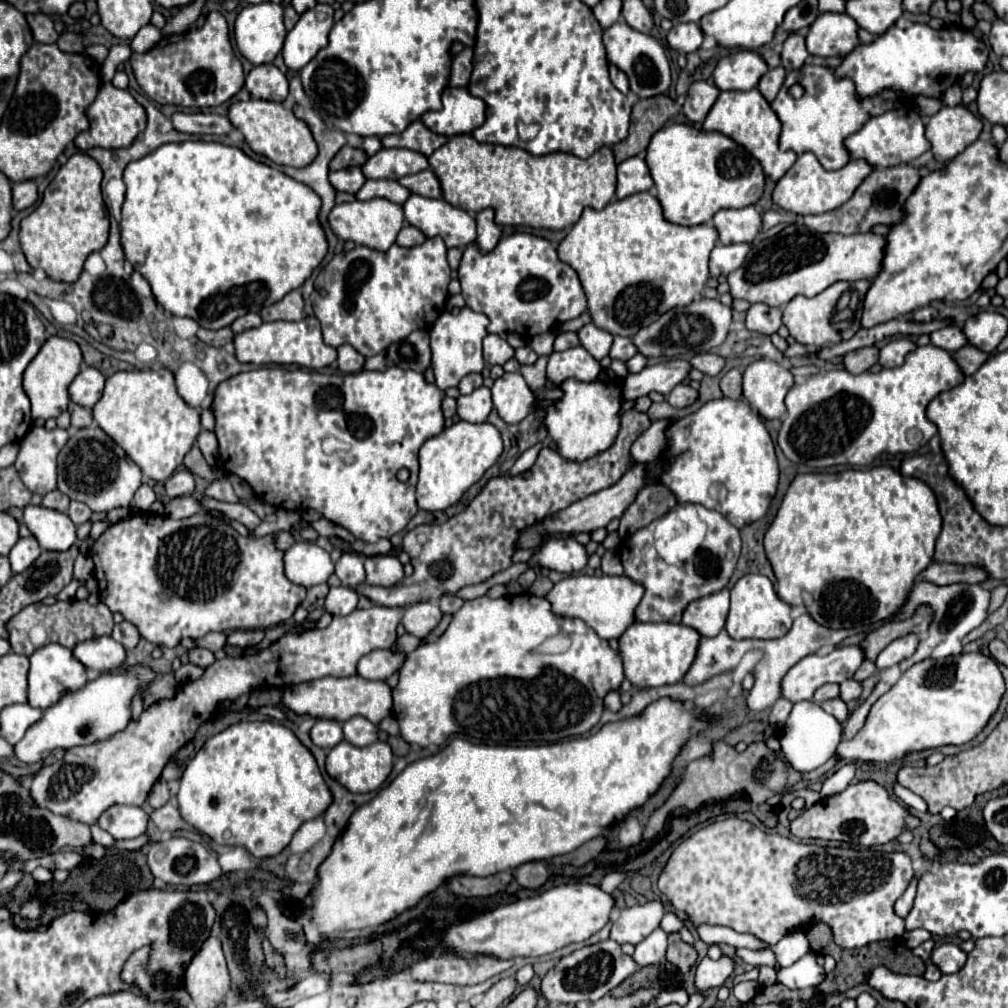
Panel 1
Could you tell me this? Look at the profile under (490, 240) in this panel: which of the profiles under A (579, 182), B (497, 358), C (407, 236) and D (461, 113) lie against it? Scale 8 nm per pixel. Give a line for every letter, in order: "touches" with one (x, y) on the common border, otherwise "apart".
A: touches (494, 215)
B: apart
C: apart
D: apart

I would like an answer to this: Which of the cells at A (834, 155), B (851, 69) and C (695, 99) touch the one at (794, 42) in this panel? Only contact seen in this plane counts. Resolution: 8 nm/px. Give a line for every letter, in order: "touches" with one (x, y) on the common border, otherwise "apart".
A: touches (796, 68)
B: apart
C: apart

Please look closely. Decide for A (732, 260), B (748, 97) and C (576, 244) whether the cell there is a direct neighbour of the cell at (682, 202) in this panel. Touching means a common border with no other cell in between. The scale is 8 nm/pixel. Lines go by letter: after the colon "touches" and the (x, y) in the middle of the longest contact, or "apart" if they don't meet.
A: apart
B: touches (741, 146)
C: touches (670, 220)

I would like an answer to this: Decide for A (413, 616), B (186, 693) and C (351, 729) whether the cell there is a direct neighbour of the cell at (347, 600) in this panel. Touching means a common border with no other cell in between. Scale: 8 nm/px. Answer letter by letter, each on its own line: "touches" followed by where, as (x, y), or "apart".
A: apart
B: touches (345, 614)
C: apart

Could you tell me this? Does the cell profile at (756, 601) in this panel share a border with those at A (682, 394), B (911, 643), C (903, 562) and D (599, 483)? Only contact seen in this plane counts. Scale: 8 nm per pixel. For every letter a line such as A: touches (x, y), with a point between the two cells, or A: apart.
A: apart
B: apart
C: touches (781, 597)
D: apart

